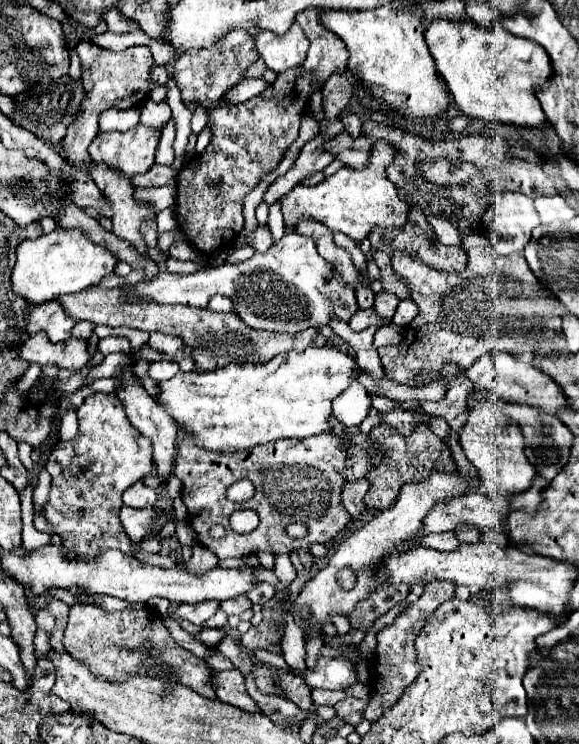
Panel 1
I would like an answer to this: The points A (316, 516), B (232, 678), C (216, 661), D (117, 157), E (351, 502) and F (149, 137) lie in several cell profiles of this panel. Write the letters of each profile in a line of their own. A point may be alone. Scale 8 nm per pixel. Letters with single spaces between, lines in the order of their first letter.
A
B
C
D F
E

